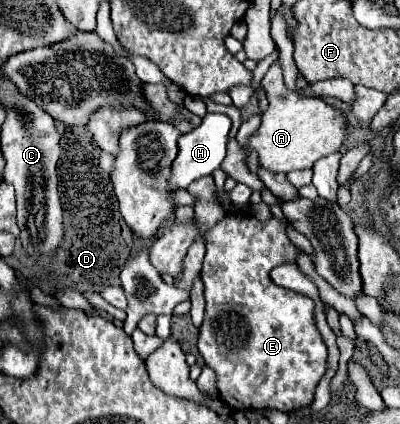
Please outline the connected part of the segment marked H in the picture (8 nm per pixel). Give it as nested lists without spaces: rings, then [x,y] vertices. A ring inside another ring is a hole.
[[[206,114],[202,124],[194,128],[192,132],[178,138],[178,158],[174,160],[174,176],[170,178],[170,184],[176,188],[188,188],[194,180],[212,174],[216,168],[220,168],[222,160],[226,158],[226,144],[228,144],[228,132],[232,128],[232,120],[226,114]]]

